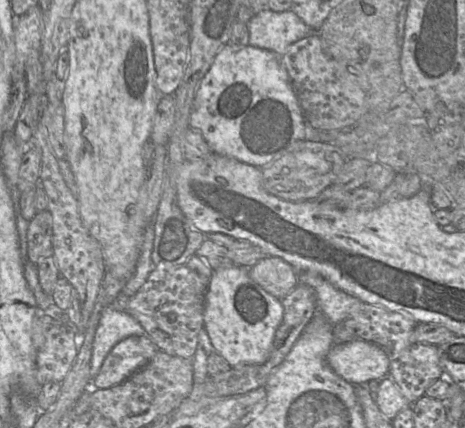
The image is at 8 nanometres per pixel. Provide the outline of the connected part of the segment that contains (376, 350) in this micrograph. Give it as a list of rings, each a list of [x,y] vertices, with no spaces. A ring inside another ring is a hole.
[[[356,338],[346,343],[334,343],[327,363],[345,381],[360,385],[387,376],[390,359],[379,345]]]

